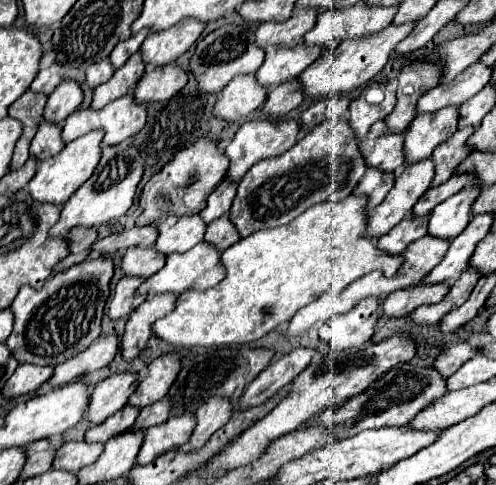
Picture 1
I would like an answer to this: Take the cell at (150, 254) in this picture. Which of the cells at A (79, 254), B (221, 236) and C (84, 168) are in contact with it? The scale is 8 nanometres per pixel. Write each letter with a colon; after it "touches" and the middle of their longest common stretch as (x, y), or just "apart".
A: apart
B: apart
C: apart

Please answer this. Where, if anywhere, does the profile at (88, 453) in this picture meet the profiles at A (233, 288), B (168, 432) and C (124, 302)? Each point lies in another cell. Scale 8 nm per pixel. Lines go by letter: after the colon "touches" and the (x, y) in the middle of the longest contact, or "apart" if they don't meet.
A: apart
B: apart
C: apart

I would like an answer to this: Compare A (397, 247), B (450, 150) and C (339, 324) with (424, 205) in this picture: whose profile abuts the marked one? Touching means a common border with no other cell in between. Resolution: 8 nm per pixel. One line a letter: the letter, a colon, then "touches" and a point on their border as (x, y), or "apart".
A: touches (419, 217)
B: touches (446, 180)
C: apart

